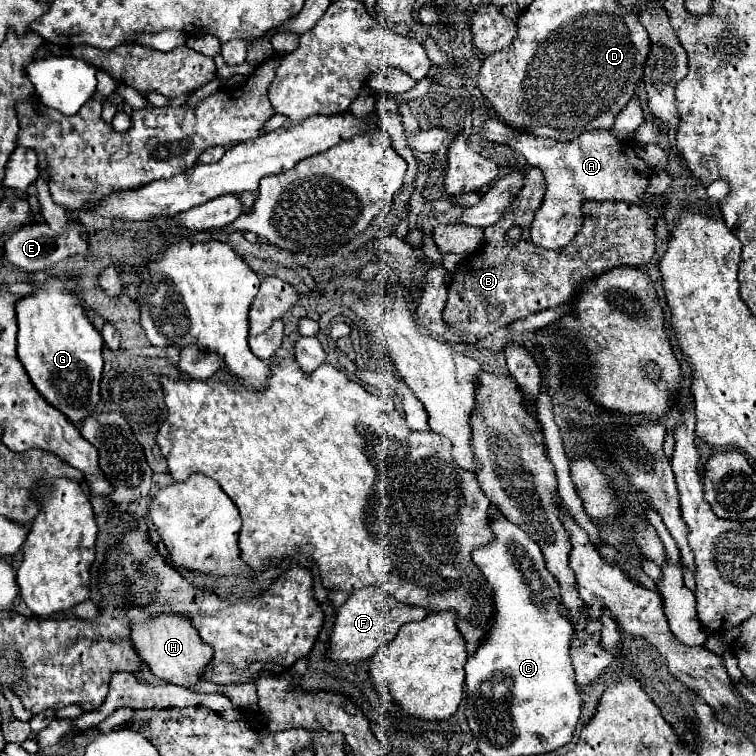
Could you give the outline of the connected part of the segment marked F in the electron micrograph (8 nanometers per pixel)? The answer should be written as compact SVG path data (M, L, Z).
M361 588L353 590L349 600L337 610L335 628L331 632L331 648L329 658L335 662L353 662L373 656L381 646L391 642L399 628L407 622L419 622L427 616L427 610L421 610L419 606L405 606L403 602L397 602L393 596L377 590L377 588Z

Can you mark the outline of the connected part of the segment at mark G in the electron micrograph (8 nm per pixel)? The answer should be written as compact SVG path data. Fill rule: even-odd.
M73 274L45 276L43 282L33 280L33 292L15 304L19 360L27 374L31 374L31 382L35 382L39 394L75 424L89 416L99 402L99 380L103 370L101 332L93 326L87 310L81 306L81 294L71 288L71 284L79 280L81 278Z

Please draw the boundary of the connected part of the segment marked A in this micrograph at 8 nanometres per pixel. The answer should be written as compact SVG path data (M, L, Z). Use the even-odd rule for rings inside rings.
M497 118L483 122L479 136L487 142L509 144L517 154L525 156L531 166L543 170L547 180L547 192L543 206L535 212L531 224L531 240L541 248L563 248L583 224L581 202L583 200L623 200L631 204L645 202L645 190L649 186L652 169L637 158L631 144L619 140L611 130L591 130L575 140L561 142L553 138L537 138L531 134L515 134L507 124Z

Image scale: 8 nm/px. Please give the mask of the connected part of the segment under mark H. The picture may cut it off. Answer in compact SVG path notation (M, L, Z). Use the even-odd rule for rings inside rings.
M133 604L127 610L127 618L131 622L131 642L135 644L137 654L143 658L143 662L149 664L155 676L173 682L177 686L197 682L197 676L209 664L213 650L199 638L197 630L193 628L193 622L185 614L177 612L149 614L147 606Z

